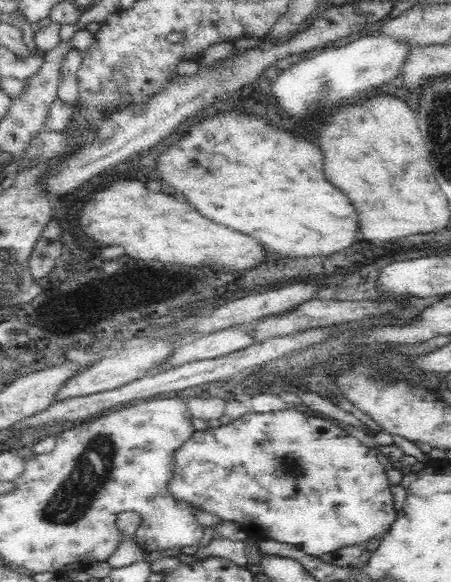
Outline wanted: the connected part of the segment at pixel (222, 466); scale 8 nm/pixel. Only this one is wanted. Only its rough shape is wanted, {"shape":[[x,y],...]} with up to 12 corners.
{"shape":[[301,410],[195,431],[169,492],[317,557],[397,518],[374,449]]}

